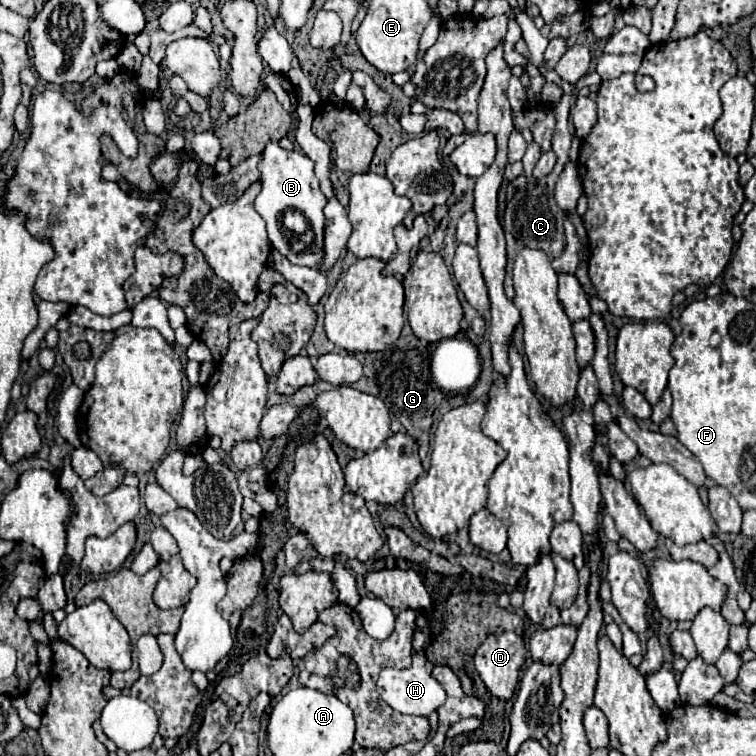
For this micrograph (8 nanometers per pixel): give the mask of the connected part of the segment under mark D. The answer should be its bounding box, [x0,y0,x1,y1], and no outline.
[475,631,525,699]

